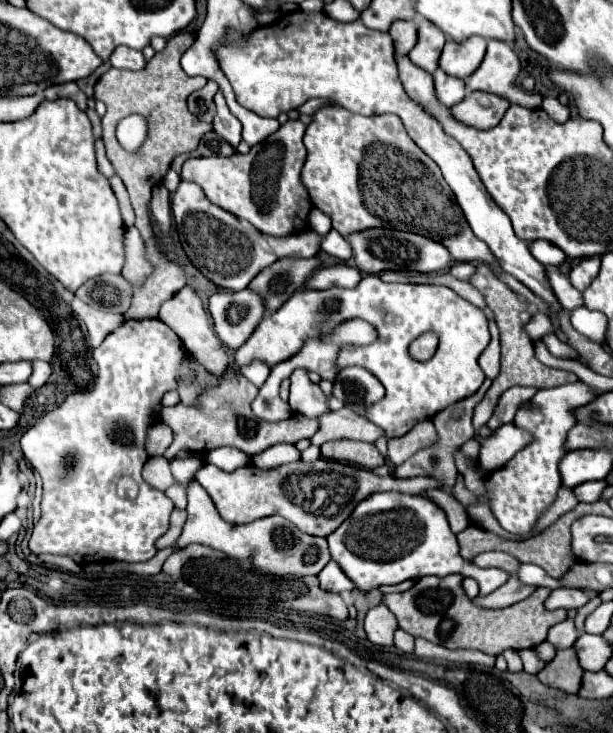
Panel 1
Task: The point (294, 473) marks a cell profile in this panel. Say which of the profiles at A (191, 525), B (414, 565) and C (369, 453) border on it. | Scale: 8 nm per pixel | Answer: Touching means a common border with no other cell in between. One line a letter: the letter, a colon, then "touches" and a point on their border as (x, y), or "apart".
A: touches (254, 520)
B: touches (366, 498)
C: touches (346, 464)

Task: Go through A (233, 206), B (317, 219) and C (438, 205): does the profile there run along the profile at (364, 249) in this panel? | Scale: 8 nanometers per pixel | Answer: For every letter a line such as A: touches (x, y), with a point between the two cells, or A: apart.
A: apart
B: apart
C: touches (407, 232)

